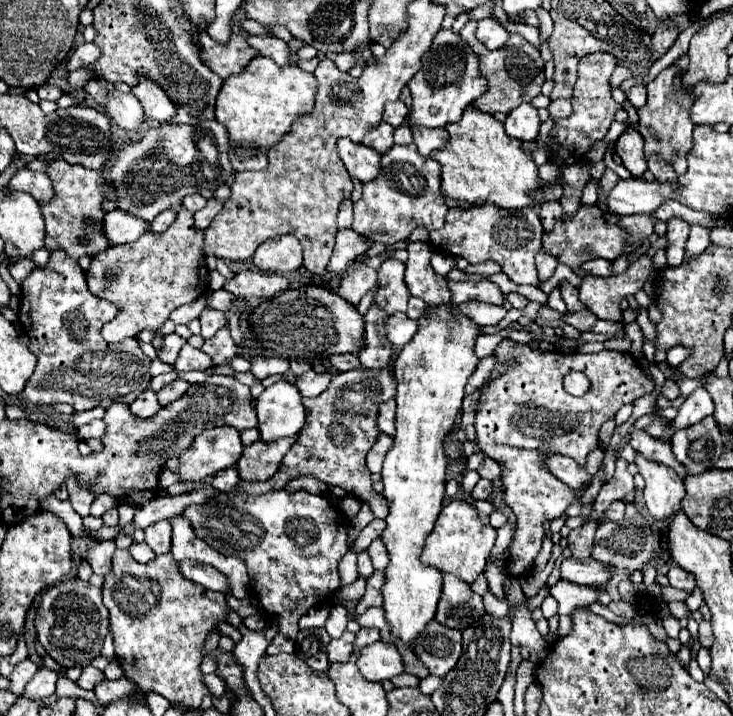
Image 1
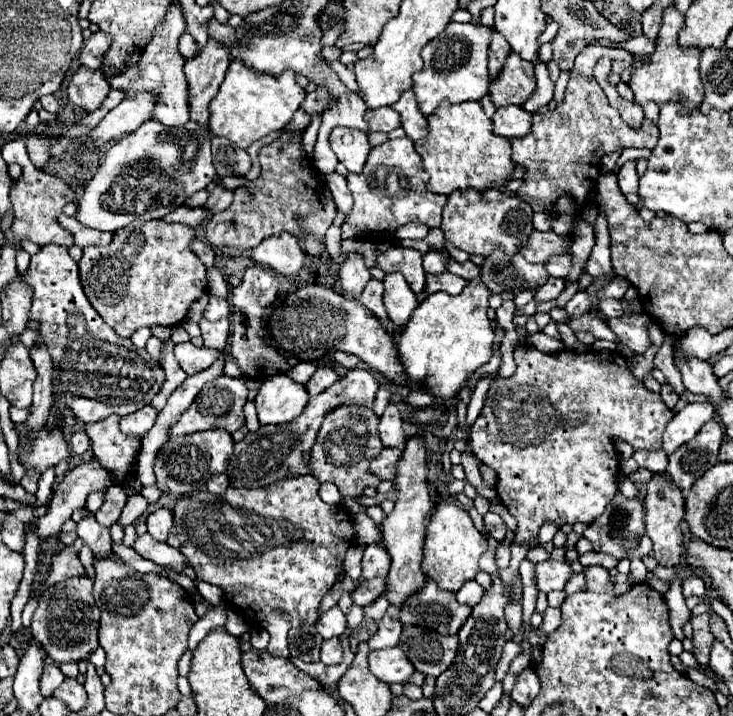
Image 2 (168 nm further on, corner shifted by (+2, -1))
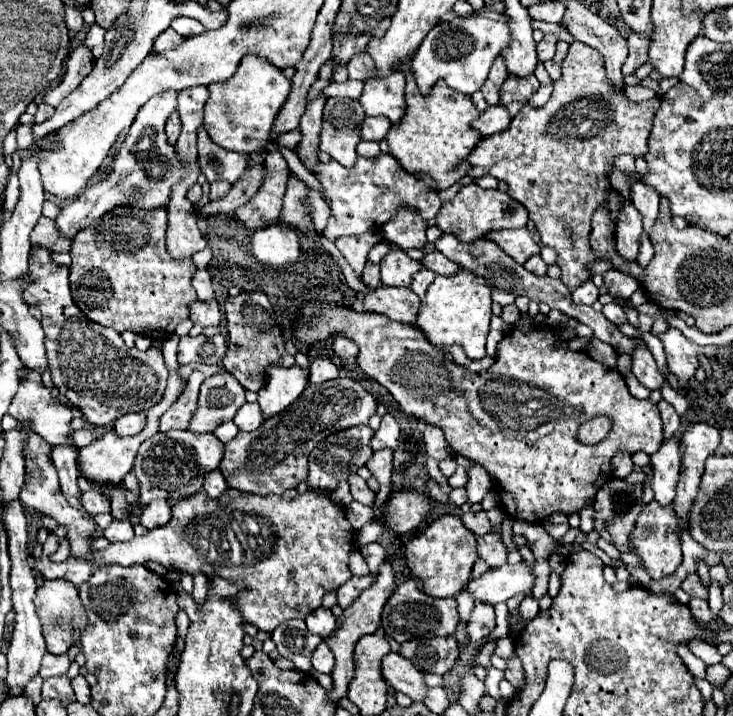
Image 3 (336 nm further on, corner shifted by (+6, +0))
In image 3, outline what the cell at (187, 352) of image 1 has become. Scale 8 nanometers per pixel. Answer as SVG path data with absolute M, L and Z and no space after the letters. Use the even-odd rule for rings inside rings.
M216 334L212 338L182 336L178 344L178 362L180 364L192 364L192 362L220 364L224 354L226 354L226 340L222 334Z

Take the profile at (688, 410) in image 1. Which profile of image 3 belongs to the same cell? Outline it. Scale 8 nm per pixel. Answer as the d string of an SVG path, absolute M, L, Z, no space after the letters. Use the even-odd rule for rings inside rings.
M680 434L664 440L660 450L650 456L652 460L652 490L660 506L666 506L676 496L676 482L680 474Z

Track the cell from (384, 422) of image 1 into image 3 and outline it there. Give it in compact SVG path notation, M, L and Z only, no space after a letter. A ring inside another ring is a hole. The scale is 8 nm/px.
M386 414L386 416L382 416L380 428L374 432L370 446L372 446L372 450L382 450L382 448L394 450L398 446L398 436L400 436L398 422L394 420L392 414Z

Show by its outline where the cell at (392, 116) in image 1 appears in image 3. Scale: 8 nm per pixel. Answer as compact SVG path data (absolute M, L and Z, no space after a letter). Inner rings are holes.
M366 116L364 122L362 122L360 136L362 136L362 140L378 140L380 142L388 134L390 128L392 128L392 124L388 122L388 118L384 118L384 116Z

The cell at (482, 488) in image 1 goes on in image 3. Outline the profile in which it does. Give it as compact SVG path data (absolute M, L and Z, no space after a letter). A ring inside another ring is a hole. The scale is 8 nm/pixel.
M466 512L462 514L462 522L476 534L476 536L482 536L486 532L490 532L490 522L488 522L488 516L486 512Z

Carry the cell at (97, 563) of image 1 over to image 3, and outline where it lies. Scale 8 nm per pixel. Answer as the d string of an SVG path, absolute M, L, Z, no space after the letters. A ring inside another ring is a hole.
M56 446L52 450L52 462L58 470L58 476L60 476L60 488L62 488L62 494L66 496L66 500L70 502L70 506L74 506L76 510L80 510L86 518L94 518L92 514L88 514L84 510L84 506L80 504L80 488L78 488L78 468L76 468L76 446Z

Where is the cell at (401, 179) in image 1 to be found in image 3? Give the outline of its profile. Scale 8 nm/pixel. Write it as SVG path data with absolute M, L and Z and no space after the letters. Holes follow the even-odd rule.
M380 152L376 158L362 156L352 168L344 168L336 160L330 160L328 164L316 166L314 174L322 182L326 196L332 200L330 204L332 214L328 226L324 228L324 236L332 242L336 242L340 236L346 234L364 234L380 230L384 222L394 218L396 212L404 206L416 210L426 222L430 222L442 206L438 192L424 190L418 178L404 174L404 168L398 164L398 160L384 152Z

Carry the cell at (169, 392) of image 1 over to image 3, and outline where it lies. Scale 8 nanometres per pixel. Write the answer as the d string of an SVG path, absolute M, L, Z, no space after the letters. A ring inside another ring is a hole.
M194 370L192 376L188 378L188 384L182 392L182 396L162 414L160 418L160 432L168 432L172 428L188 428L188 422L192 418L192 414L196 412L196 402L198 402L198 388L204 382L204 374Z

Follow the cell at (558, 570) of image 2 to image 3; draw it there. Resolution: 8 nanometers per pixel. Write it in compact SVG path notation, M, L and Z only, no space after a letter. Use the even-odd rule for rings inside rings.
M524 562L520 564L504 564L500 568L492 568L480 578L472 578L468 582L468 590L480 602L506 602L512 596L530 596L536 584L536 576L532 568Z

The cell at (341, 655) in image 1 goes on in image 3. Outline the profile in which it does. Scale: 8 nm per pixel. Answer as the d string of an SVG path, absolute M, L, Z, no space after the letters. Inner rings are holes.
M324 640L318 644L318 648L316 648L314 654L312 654L312 666L314 666L318 672L326 672L326 674L332 672L334 654L332 654L332 650L328 648L328 644L326 644Z

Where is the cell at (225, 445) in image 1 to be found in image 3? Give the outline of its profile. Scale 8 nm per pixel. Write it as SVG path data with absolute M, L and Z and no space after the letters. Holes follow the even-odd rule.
M170 430L168 434L154 434L148 438L134 460L134 474L140 482L140 502L150 504L154 500L184 500L202 490L206 472L220 466L224 458L224 444L212 434L194 434L190 430Z

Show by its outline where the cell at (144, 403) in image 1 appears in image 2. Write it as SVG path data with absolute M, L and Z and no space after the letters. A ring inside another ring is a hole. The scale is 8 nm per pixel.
M146 405L140 411L122 417L120 419L120 429L126 435L132 435L132 437L142 439L152 429L154 421L156 421L156 411L154 411L152 405Z

